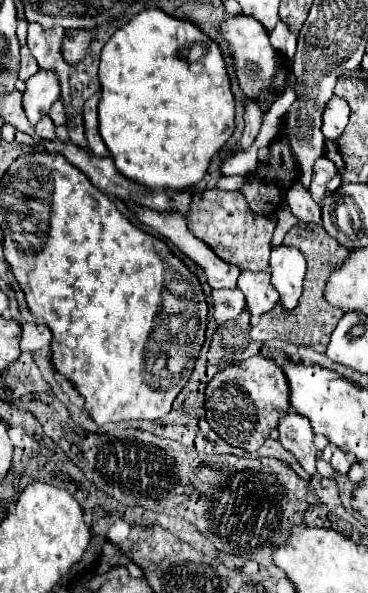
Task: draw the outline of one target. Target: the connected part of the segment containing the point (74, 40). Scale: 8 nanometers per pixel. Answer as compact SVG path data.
M65 31L65 39L61 45L61 55L69 65L79 63L91 45L89 31Z

